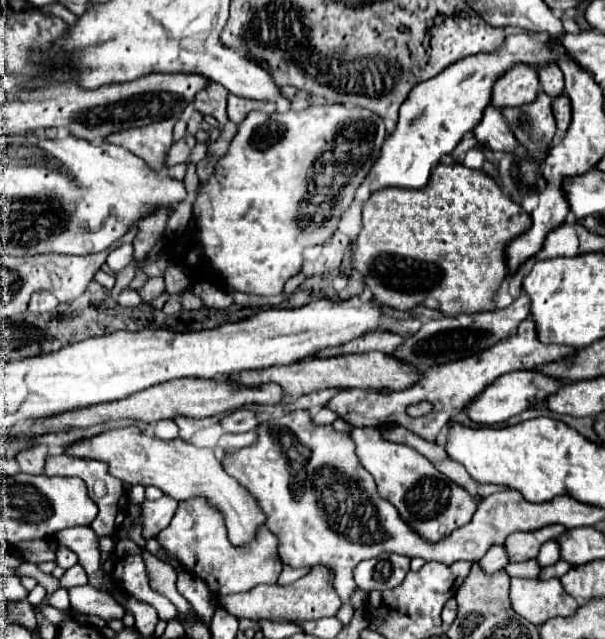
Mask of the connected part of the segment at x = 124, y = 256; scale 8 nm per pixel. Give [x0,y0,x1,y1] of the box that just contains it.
[111,245,133,271]

